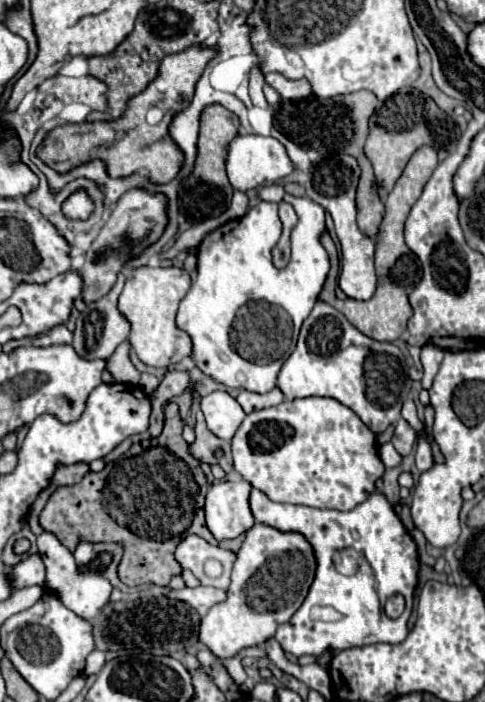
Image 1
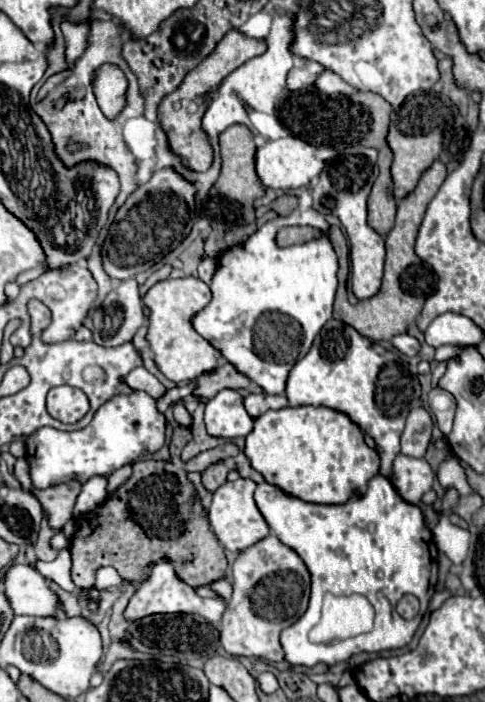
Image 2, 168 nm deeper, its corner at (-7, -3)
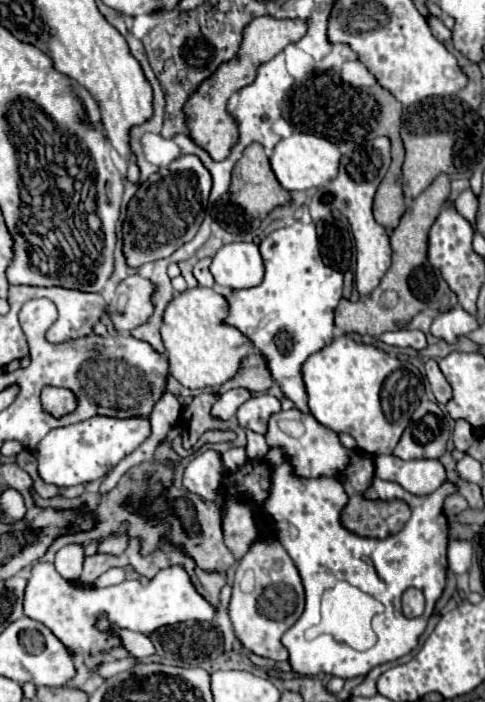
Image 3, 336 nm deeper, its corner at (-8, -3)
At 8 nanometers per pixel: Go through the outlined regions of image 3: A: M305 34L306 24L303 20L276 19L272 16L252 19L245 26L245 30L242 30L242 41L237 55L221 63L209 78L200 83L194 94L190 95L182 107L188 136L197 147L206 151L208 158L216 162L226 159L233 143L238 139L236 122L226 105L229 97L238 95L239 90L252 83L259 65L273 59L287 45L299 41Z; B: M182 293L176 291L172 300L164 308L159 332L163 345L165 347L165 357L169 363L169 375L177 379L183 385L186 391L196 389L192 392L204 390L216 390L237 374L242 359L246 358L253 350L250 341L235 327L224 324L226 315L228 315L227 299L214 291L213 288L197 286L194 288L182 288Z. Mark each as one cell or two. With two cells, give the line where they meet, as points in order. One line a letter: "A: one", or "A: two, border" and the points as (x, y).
A: one
B: one

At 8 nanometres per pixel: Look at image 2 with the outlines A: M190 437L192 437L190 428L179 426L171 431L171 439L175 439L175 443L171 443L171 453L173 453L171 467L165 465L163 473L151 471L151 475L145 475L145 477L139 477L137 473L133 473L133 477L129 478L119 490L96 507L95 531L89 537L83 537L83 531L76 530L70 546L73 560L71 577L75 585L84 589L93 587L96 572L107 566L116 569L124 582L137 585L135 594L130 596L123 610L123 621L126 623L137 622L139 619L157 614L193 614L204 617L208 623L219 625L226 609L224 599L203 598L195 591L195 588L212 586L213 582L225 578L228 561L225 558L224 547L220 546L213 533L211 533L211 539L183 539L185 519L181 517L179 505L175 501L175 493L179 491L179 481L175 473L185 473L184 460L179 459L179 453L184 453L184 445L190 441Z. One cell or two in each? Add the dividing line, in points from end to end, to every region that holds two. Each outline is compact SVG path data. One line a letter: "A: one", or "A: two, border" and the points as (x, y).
A: two, border (137, 585), (148, 577), (157, 561), (166, 558), (174, 566), (175, 571), (194, 588)

